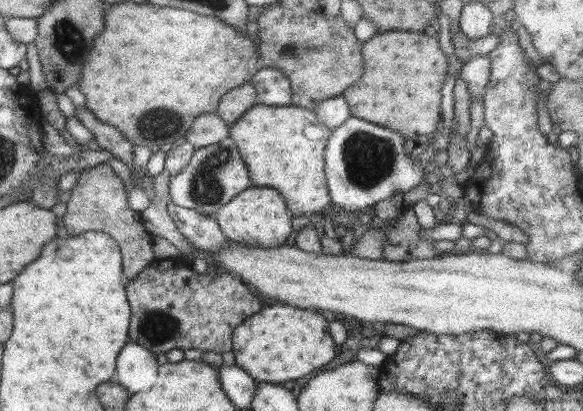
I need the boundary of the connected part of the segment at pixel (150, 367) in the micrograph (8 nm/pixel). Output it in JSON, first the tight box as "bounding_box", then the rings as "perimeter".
{"bounding_box":[116,343,158,395],"perimeter":[[[126,343],[116,359],[116,383],[132,395],[140,391],[146,391],[154,385],[158,364],[155,354],[137,343]]]}

